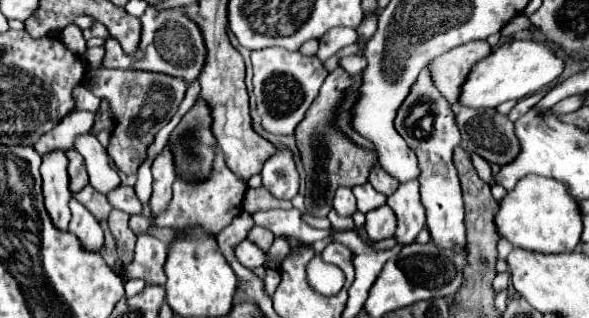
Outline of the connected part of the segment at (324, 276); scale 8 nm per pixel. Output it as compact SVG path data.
M326 238L310 244L317 255L306 267L308 285L322 295L336 295L344 285L344 273L336 265L324 263L321 258L321 252L331 241L330 238Z

